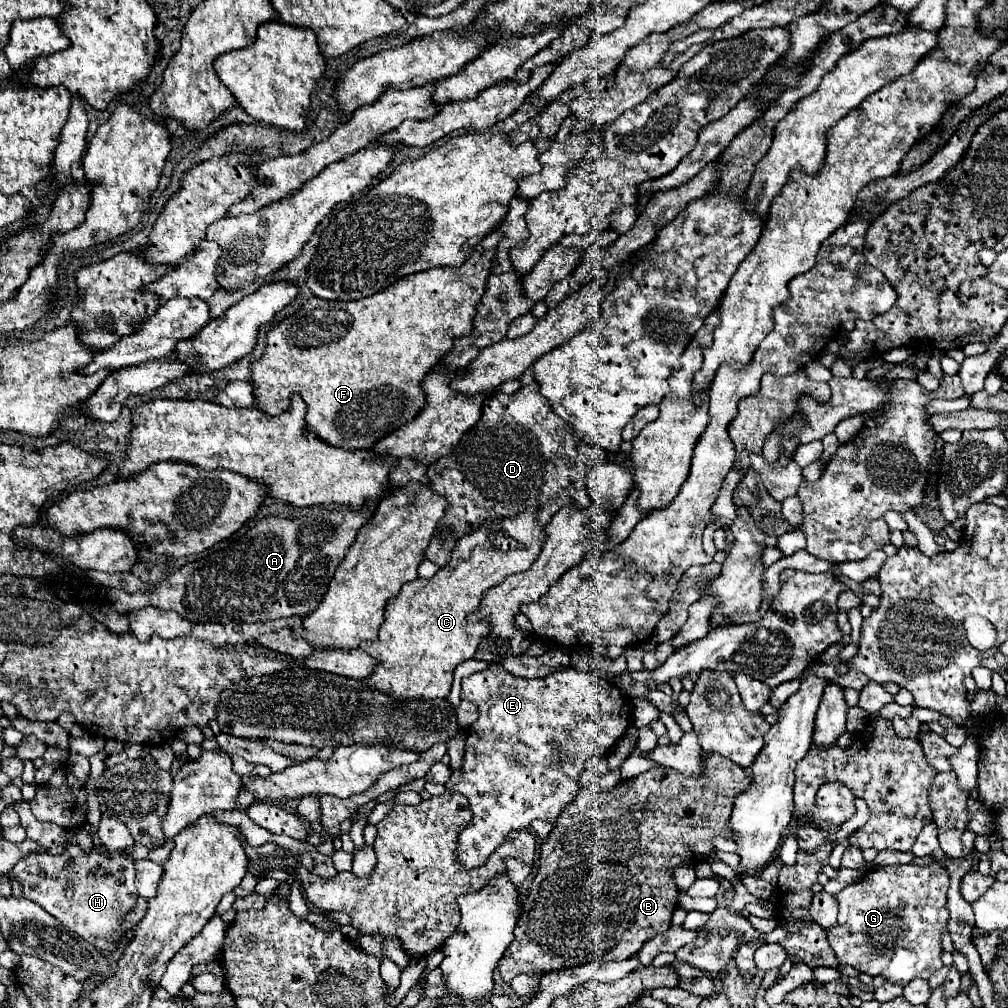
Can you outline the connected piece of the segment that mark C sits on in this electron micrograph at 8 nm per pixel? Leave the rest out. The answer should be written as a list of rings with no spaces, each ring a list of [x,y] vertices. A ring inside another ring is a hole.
[[[524,510],[512,520],[496,520],[496,524],[480,528],[474,536],[462,536],[456,542],[448,566],[440,568],[440,572],[428,580],[416,578],[404,584],[400,594],[388,600],[378,640],[362,646],[362,650],[376,660],[374,672],[362,678],[364,686],[384,692],[396,702],[446,698],[452,686],[454,668],[472,658],[480,640],[488,634],[486,620],[476,624],[468,620],[468,616],[478,610],[482,596],[490,588],[504,582],[506,576],[530,568],[544,540],[546,532],[536,524],[536,512],[532,510]],[[492,528],[504,528],[504,532],[522,542],[524,548],[510,552],[492,548],[492,544],[488,544],[488,532],[492,532]]]

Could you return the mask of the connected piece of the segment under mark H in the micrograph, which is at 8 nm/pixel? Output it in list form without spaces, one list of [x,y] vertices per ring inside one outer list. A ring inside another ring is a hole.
[[[68,844],[60,856],[32,852],[20,858],[10,872],[22,886],[24,898],[40,904],[82,940],[94,944],[102,952],[114,952],[118,948],[122,940],[122,918],[136,906],[138,898],[132,858],[122,856],[122,852],[108,852],[108,848],[98,850],[98,846],[86,854],[80,846]]]

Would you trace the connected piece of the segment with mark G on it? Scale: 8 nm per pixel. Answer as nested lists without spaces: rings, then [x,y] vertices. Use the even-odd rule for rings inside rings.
[[[938,862],[922,868],[898,864],[868,870],[860,882],[848,884],[836,894],[840,902],[838,924],[826,934],[838,960],[870,976],[882,974],[900,986],[912,978],[930,978],[942,968],[940,936],[948,924],[948,884],[946,868]]]

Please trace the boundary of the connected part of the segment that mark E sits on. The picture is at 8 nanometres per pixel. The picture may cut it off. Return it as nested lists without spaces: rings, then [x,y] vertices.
[[[492,662],[486,670],[480,670],[480,672],[474,672],[466,678],[462,678],[462,698],[476,704],[478,710],[480,710],[480,716],[478,720],[470,726],[468,730],[468,738],[466,738],[466,754],[464,754],[464,764],[460,770],[454,770],[452,778],[446,782],[446,788],[452,792],[460,792],[468,798],[470,802],[470,810],[474,812],[472,816],[472,822],[458,834],[458,848],[456,848],[456,860],[460,864],[464,864],[466,868],[478,868],[484,864],[484,860],[488,860],[488,856],[496,850],[496,846],[504,844],[510,836],[510,832],[514,830],[524,830],[530,826],[530,822],[534,818],[540,818],[540,820],[548,820],[548,822],[556,822],[556,816],[576,798],[578,794],[578,778],[580,774],[584,772],[584,762],[586,758],[590,756],[606,756],[614,750],[616,742],[626,734],[628,726],[630,726],[630,700],[627,701],[624,692],[618,688],[612,682],[608,682],[606,678],[602,676],[596,676],[594,672],[582,672],[582,670],[576,670],[576,668],[566,668],[566,670],[556,670],[556,672],[550,672],[548,676],[544,678],[518,678],[518,676],[512,676],[510,672],[506,672],[502,668],[502,664],[498,662]]]

